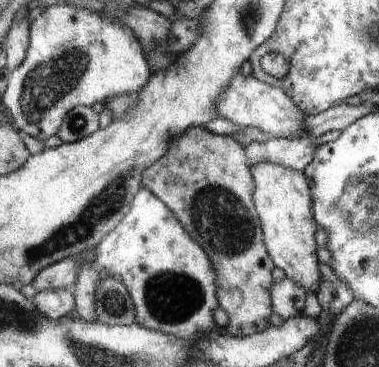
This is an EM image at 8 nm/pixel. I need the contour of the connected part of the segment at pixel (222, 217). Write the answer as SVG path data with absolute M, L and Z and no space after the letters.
M192 126L170 142L165 157L145 170L144 184L162 203L166 202L166 207L170 206L170 211L174 210L174 214L182 218L182 227L186 226L186 230L190 230L190 234L198 238L197 244L210 250L210 258L214 258L214 266L218 266L218 304L228 317L228 325L223 331L232 337L248 337L269 329L269 317L273 312L272 272L276 264L265 248L260 216L253 202L256 184L242 144L234 137L218 136L205 127Z

